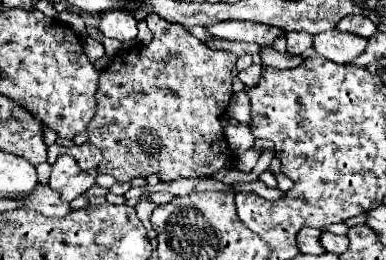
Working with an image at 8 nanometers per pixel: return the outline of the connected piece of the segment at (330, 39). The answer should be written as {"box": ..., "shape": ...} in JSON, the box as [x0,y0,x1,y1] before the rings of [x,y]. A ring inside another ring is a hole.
{"box":[312,29,368,63],"shape":[[[332,29],[328,33],[318,33],[314,37],[312,49],[332,63],[350,63],[362,53],[366,43],[368,41],[364,37],[356,37],[352,33],[340,33]]]}

